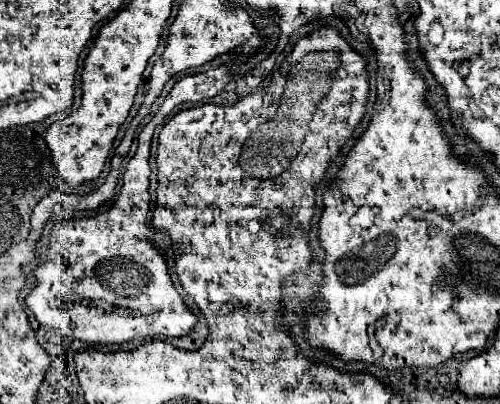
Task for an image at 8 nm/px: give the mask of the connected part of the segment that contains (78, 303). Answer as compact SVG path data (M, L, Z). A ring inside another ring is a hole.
M213 68L203 74L185 76L183 82L177 82L173 90L167 94L165 102L157 110L157 114L149 120L138 135L138 148L134 157L128 162L123 175L123 186L117 202L107 210L99 212L91 218L79 220L62 220L55 223L47 254L47 261L35 268L37 286L27 296L27 306L35 314L39 324L51 326L59 330L63 336L77 338L89 346L95 344L123 344L135 338L149 336L187 336L197 326L197 316L183 302L179 292L175 290L169 266L165 260L165 252L153 246L149 240L147 216L149 216L150 194L147 192L150 183L151 168L149 166L150 148L155 128L159 126L181 104L199 104L205 98L215 98L229 80L229 68Z

